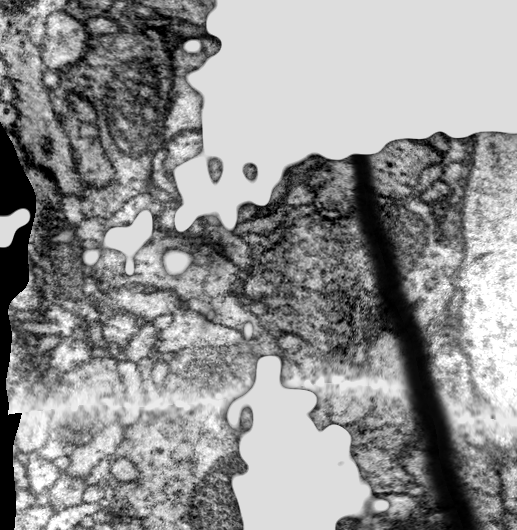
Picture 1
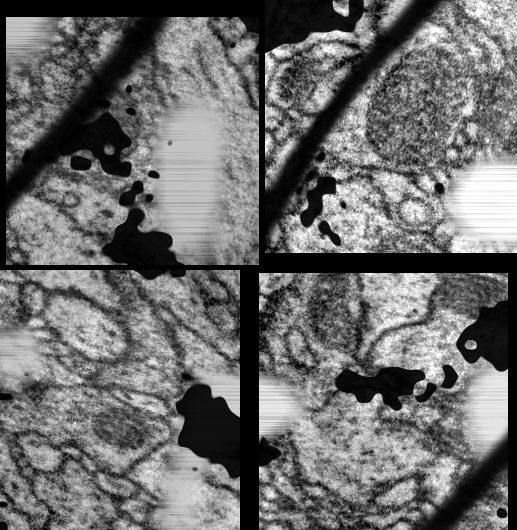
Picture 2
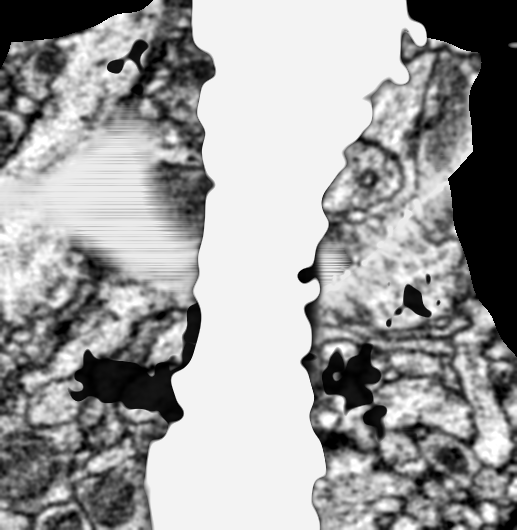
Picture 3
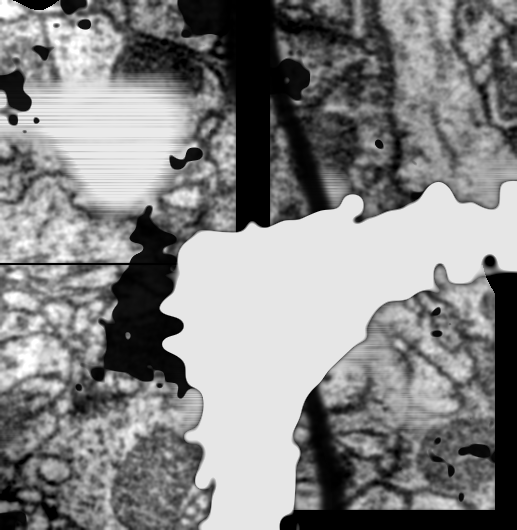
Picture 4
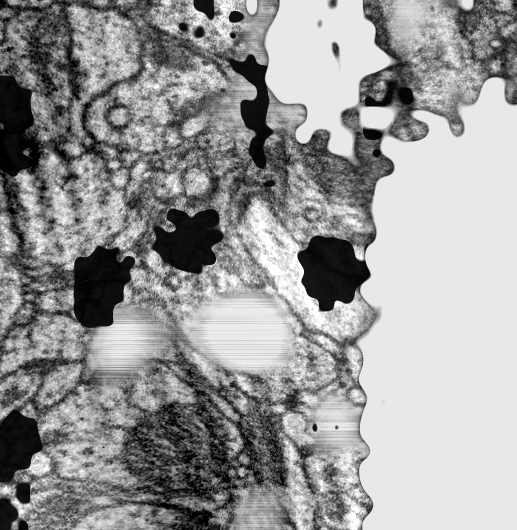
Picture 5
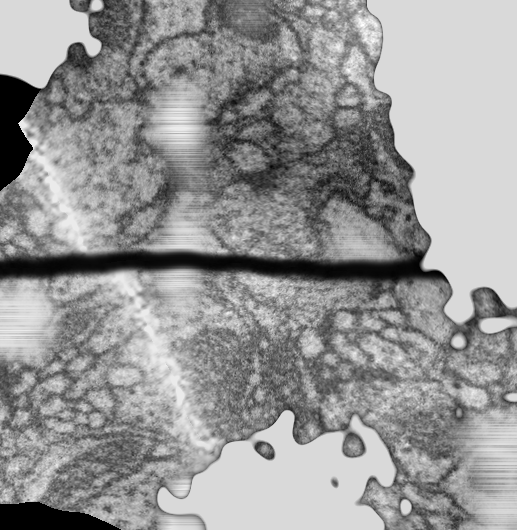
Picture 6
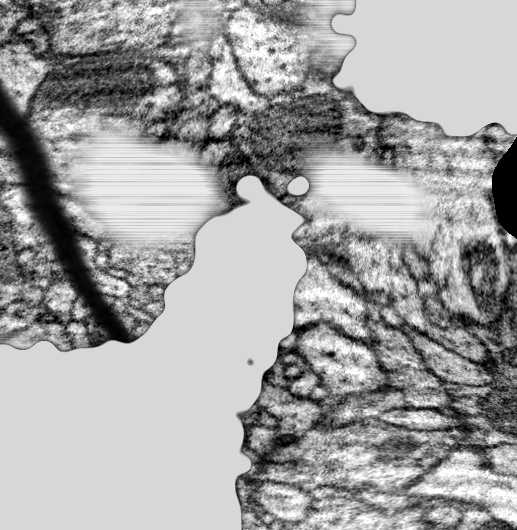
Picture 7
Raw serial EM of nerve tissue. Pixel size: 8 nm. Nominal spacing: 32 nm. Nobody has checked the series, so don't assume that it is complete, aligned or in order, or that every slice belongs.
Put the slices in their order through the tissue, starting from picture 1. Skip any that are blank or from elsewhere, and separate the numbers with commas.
1, 7, 4, 2, 6, 3, 5

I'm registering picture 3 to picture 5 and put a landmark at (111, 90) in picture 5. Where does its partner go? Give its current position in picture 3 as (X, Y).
(379, 153)

